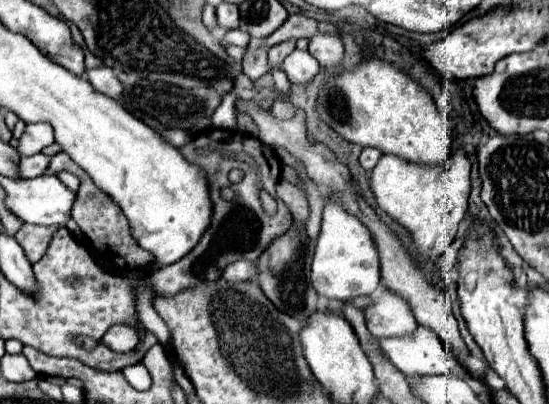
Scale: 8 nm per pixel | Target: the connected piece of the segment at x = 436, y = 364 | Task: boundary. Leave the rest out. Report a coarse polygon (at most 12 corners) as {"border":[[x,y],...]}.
{"border":[[418,326],[380,346],[404,376],[468,374]]}

